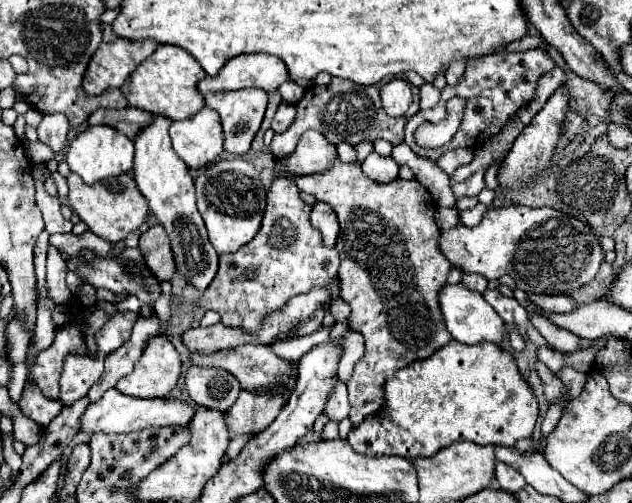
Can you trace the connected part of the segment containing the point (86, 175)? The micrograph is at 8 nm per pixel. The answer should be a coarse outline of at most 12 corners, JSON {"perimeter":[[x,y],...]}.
{"perimeter":[[89,126],[65,160],[85,184],[133,172],[133,142]]}

